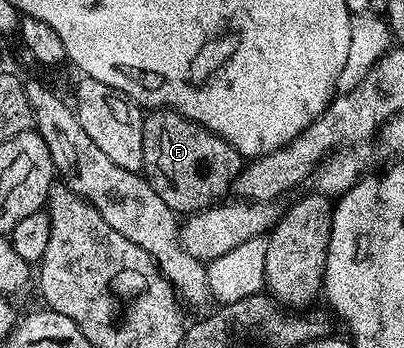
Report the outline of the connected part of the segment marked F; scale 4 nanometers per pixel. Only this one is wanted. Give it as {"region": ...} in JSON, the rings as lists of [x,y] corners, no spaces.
{"region":[[[152,109],[143,116],[142,129],[142,157],[144,158],[144,165],[142,174],[147,179],[149,185],[154,189],[154,193],[158,193],[158,197],[162,197],[162,201],[166,201],[166,205],[170,205],[170,209],[177,213],[191,213],[193,211],[205,211],[208,207],[215,207],[217,203],[221,202],[225,198],[224,195],[227,191],[233,190],[236,178],[244,170],[246,163],[237,151],[228,144],[227,141],[221,136],[216,135],[210,129],[206,129],[202,125],[198,125],[194,121],[190,121],[184,115],[179,115],[176,111],[170,111],[167,109]]]}

